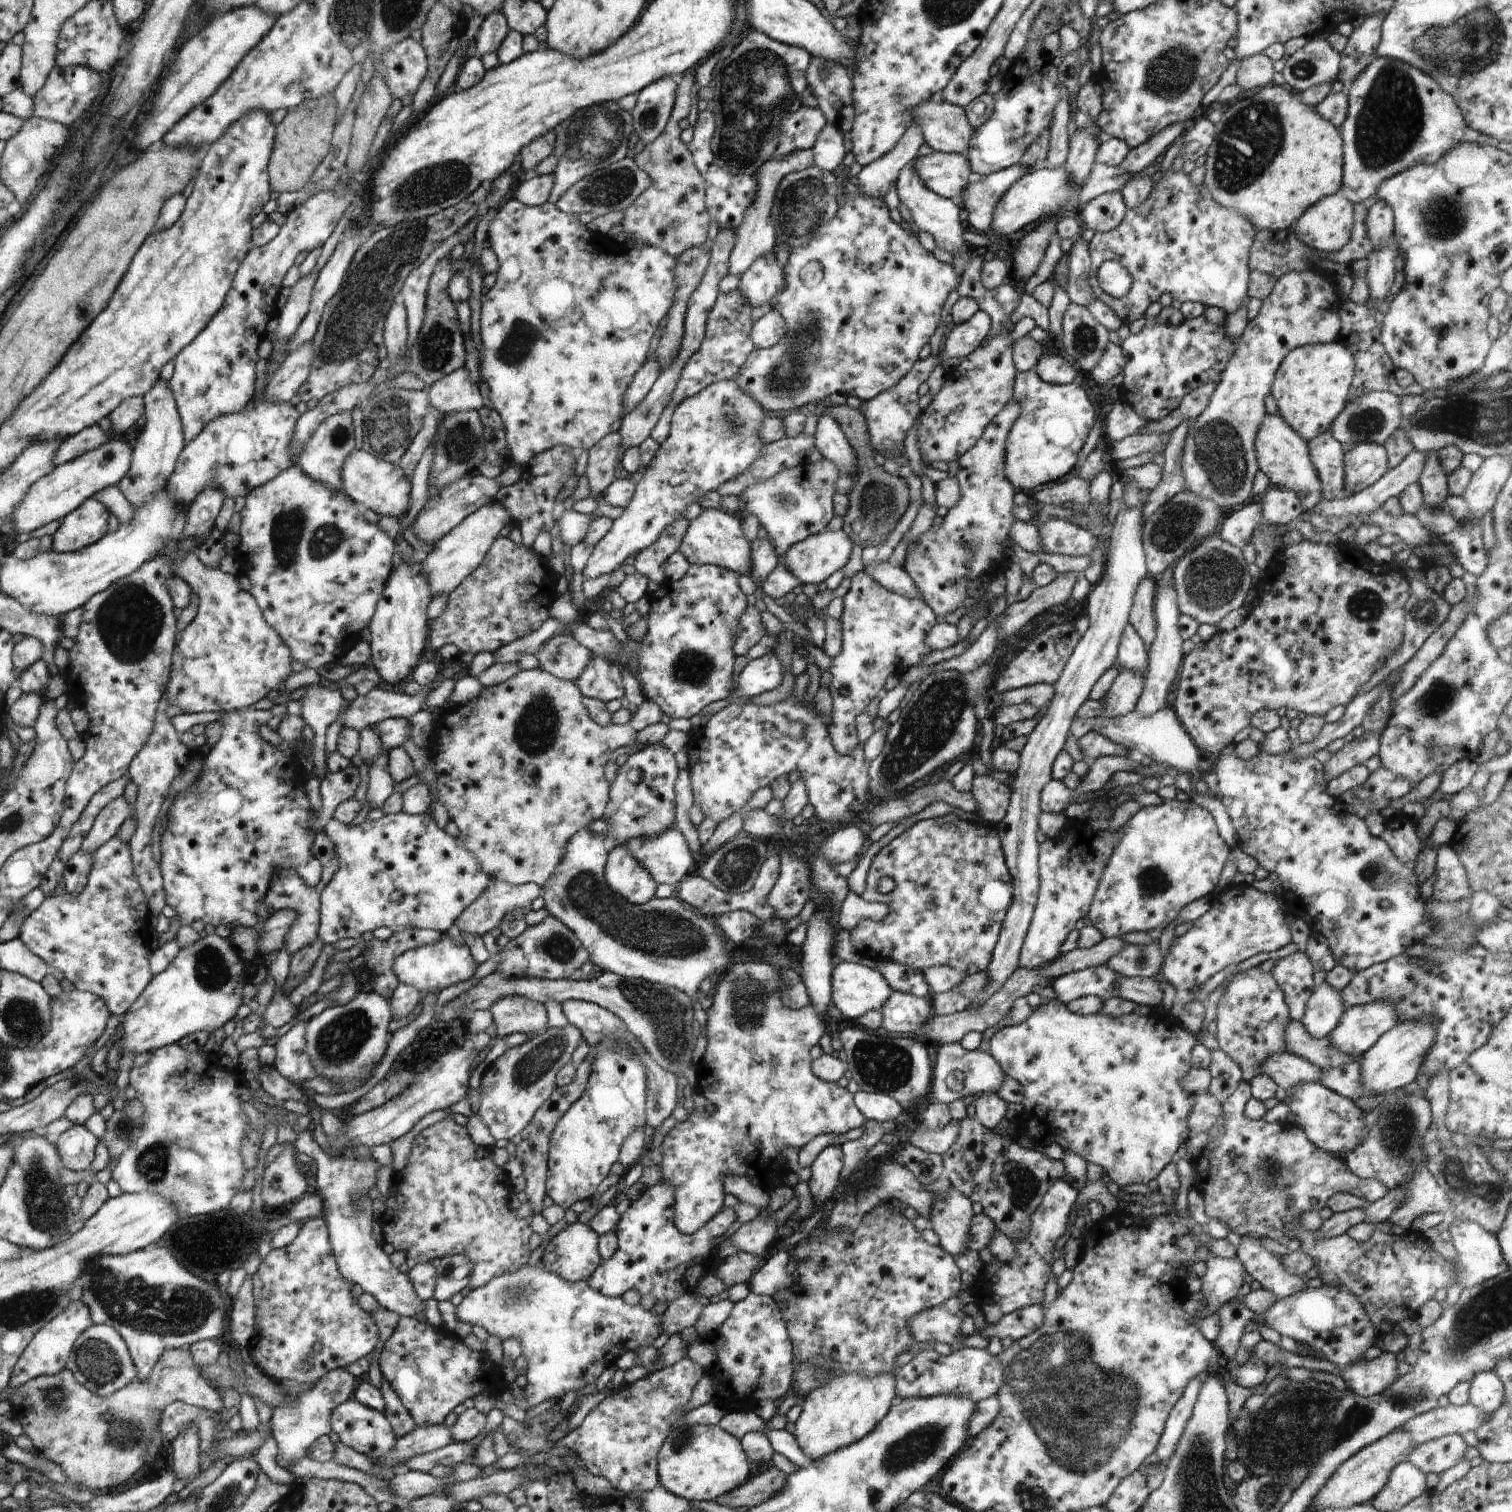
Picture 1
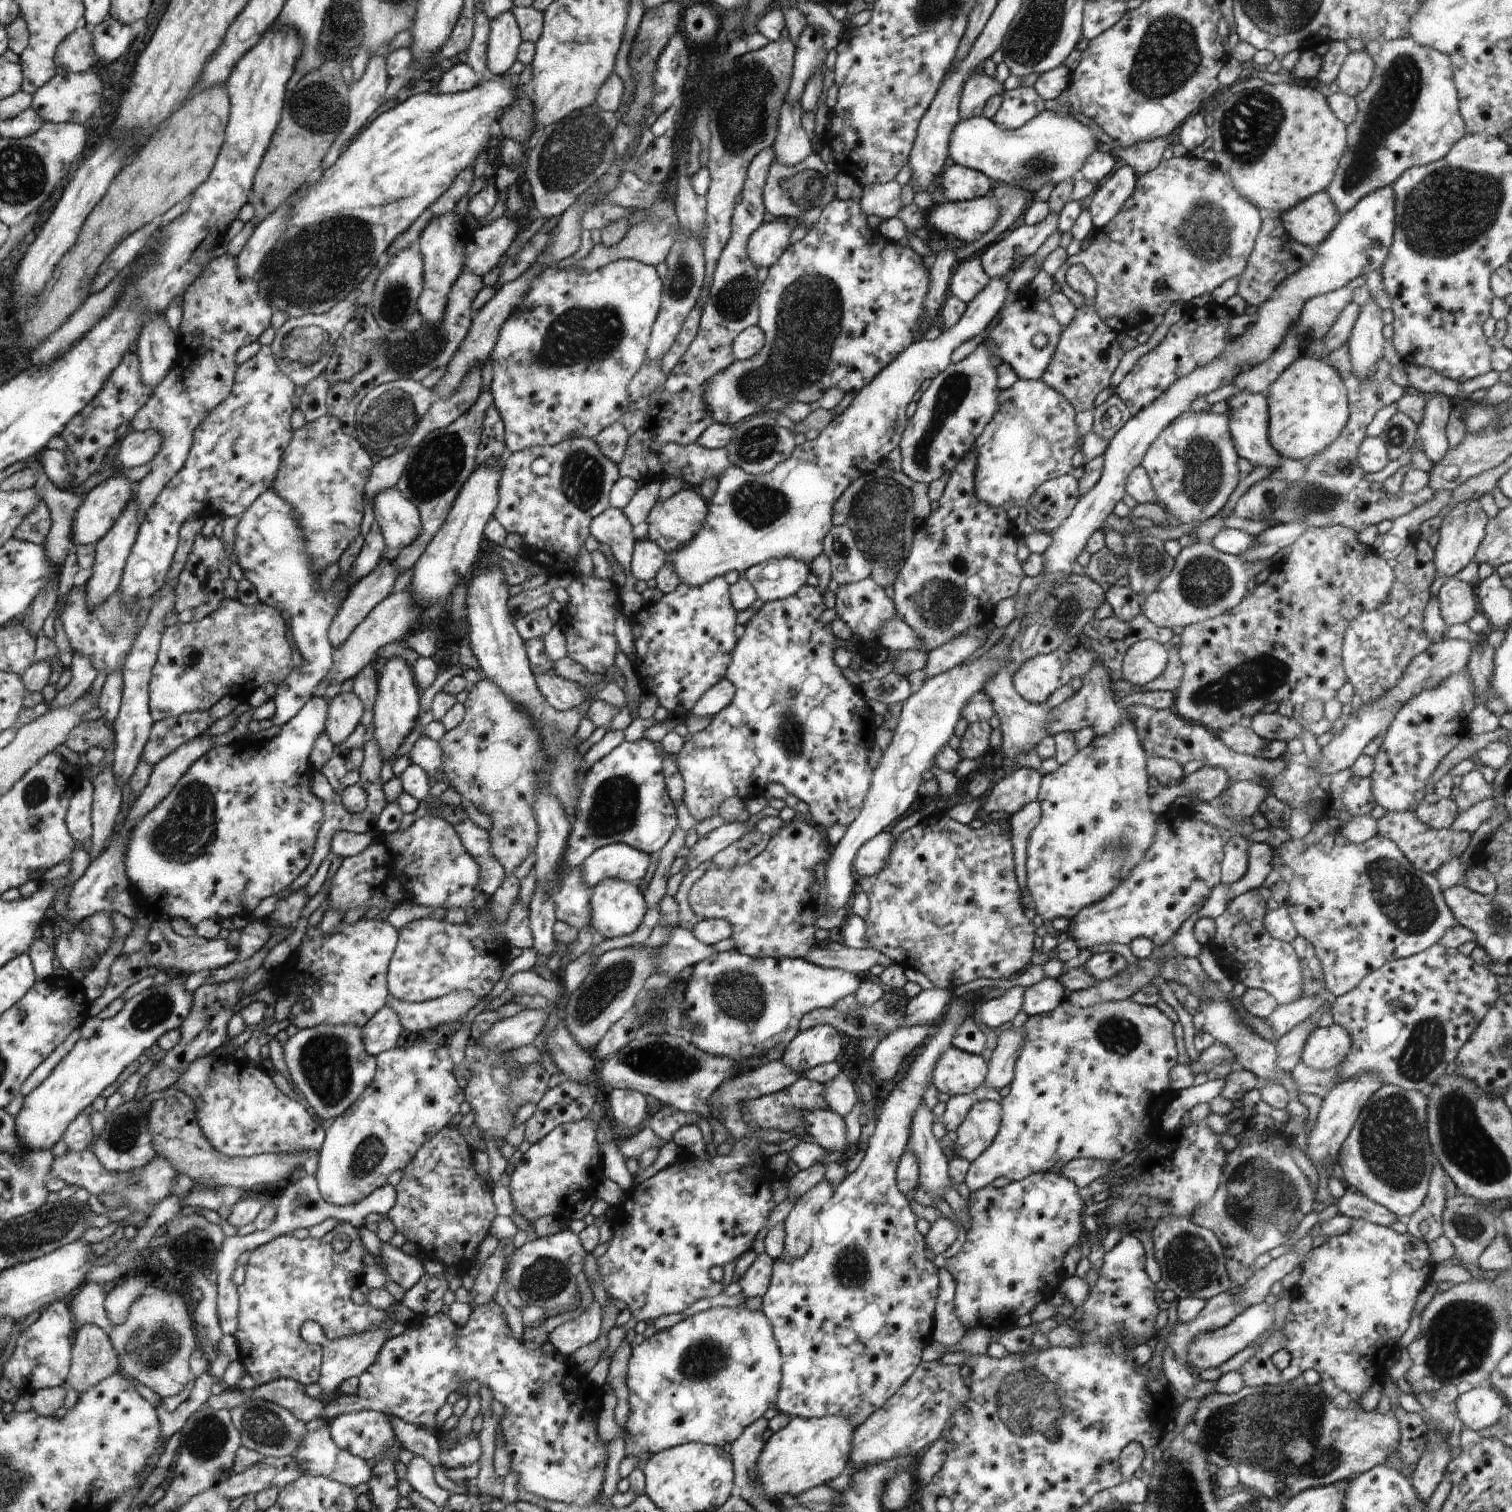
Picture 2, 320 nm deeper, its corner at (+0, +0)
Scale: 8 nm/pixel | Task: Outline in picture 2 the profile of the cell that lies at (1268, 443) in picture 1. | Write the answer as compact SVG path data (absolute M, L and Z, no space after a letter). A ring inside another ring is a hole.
M1240 390L1226 402L1228 406L1226 415L1229 422L1229 435L1236 449L1236 454L1240 458L1246 458L1253 467L1276 468L1280 464L1282 457L1270 444L1269 410L1266 396Z

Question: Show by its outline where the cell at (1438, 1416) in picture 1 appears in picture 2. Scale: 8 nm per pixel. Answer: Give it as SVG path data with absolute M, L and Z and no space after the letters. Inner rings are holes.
M1299 1378L1279 1385L1243 1386L1229 1395L1209 1394L1200 1400L1198 1410L1184 1427L1181 1437L1202 1446L1209 1462L1217 1468L1236 1468L1244 1486L1284 1506L1303 1490L1351 1481L1372 1467L1382 1465L1389 1452L1398 1446L1400 1435L1401 1426L1394 1414L1381 1415L1364 1409L1340 1410L1325 1396L1320 1383L1309 1385Z

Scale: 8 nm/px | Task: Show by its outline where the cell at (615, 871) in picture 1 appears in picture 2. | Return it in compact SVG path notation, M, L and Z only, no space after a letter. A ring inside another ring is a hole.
M607 879L599 882L590 890L591 920L589 924L597 935L597 940L607 938L618 938L628 936L640 926L644 914L646 914L646 903L642 892L636 888L635 883L621 881L620 879Z

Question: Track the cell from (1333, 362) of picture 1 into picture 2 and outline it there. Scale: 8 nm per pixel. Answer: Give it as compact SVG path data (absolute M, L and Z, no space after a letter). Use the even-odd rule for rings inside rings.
M1298 357L1266 394L1270 444L1284 459L1309 461L1331 445L1349 419L1347 388L1337 370L1323 358Z

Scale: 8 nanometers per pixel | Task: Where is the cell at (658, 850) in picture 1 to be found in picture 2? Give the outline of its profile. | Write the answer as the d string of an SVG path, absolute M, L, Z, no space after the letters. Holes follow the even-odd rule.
M624 843L595 850L580 866L584 884L592 890L599 882L620 879L640 885L650 866L649 854Z

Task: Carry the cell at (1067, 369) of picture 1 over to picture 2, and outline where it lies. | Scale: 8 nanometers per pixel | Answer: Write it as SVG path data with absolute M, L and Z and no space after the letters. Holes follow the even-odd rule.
M1024 289L1008 297L1008 300L1001 306L998 316L1000 319L996 326L988 332L988 337L984 339L988 350L992 355L998 356L1003 363L1010 365L1018 379L1032 379L1033 381L1040 379L1052 360L1052 354L1054 354L1063 329L1053 315L1049 301L1042 300L1032 290ZM1039 332L1048 338L1043 348L1036 348L1031 343L1032 334Z

